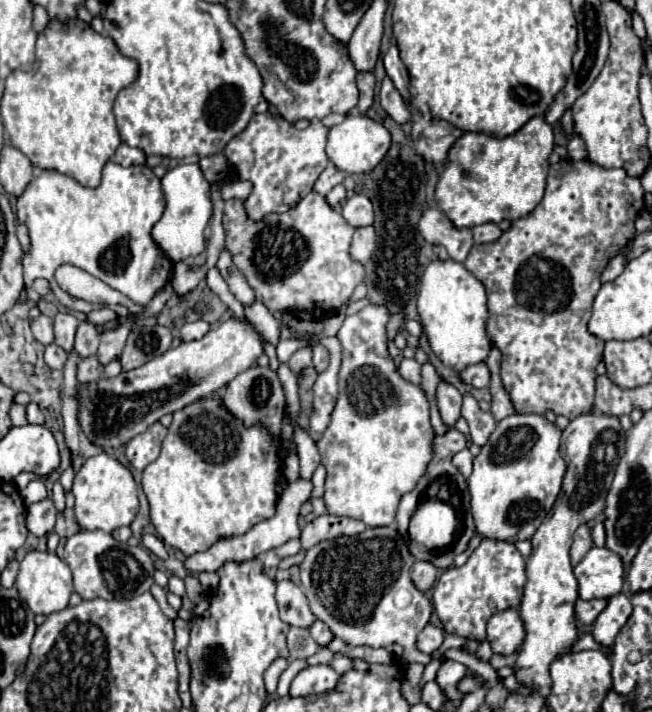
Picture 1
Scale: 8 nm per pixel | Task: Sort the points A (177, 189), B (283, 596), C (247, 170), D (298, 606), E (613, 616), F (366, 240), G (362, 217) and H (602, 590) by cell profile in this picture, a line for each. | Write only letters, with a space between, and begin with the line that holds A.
A
B D
C
E
F
G
H

